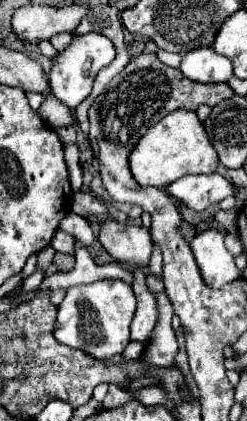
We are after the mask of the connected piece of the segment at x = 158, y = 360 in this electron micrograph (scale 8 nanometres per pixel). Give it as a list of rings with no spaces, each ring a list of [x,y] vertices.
[[[148,275],[148,289],[158,301],[158,321],[156,321],[154,331],[152,331],[152,339],[148,341],[148,345],[144,349],[142,359],[154,367],[170,367],[170,365],[174,365],[176,355],[178,355],[176,335],[174,335],[174,329],[170,325],[174,311],[172,311],[172,305],[164,293],[162,279]]]

